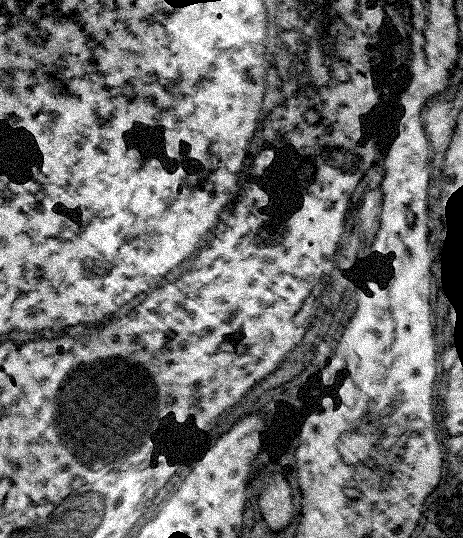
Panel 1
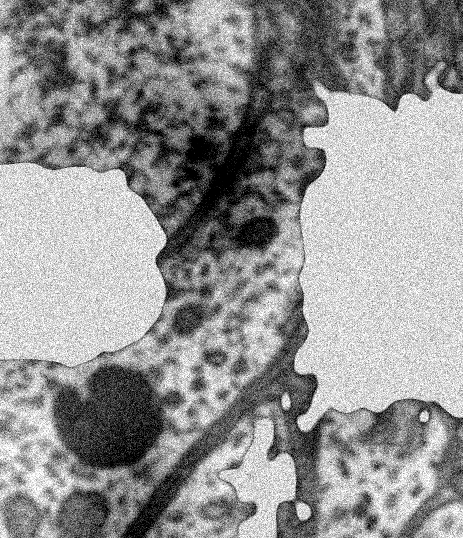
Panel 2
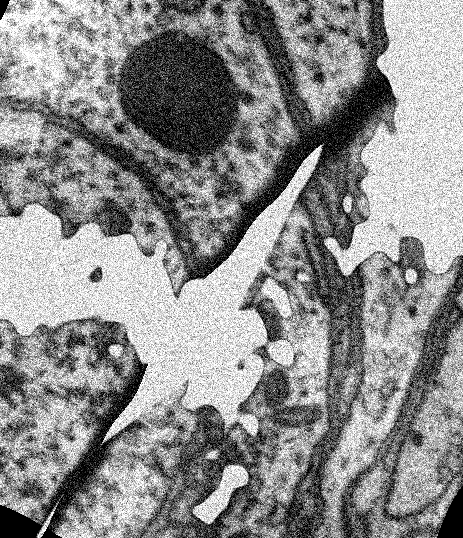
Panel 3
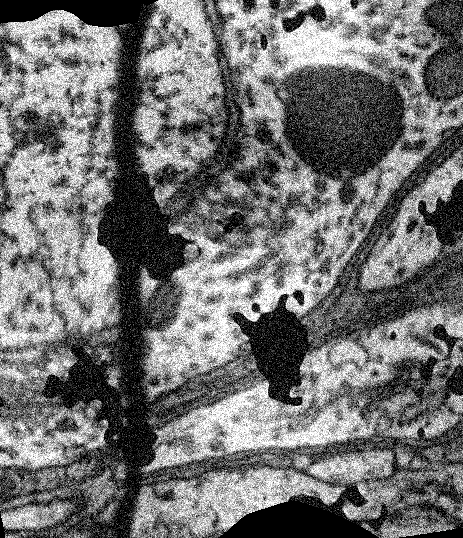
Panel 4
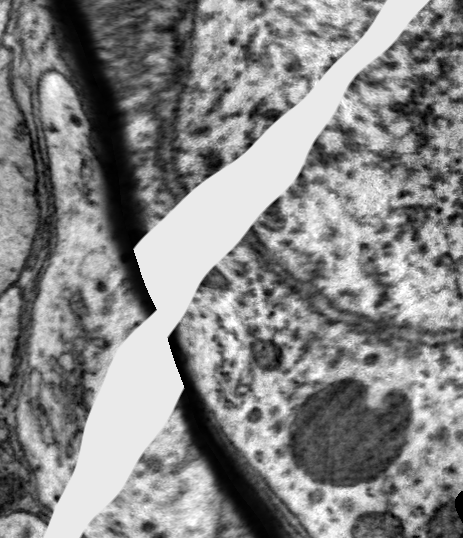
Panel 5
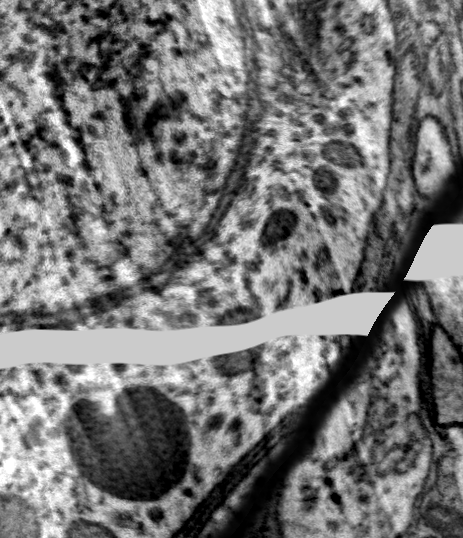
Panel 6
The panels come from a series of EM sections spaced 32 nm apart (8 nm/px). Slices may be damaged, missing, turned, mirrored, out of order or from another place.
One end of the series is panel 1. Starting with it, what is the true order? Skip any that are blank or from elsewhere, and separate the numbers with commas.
1, 3, 4, 2, 5, 6

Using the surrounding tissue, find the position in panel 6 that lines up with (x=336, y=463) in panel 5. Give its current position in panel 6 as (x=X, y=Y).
(x=137, y=477)

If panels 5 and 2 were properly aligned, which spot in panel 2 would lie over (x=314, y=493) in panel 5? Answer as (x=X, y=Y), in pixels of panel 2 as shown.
(x=139, y=470)

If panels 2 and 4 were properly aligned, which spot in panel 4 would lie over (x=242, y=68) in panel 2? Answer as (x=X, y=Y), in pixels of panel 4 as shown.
(x=62, y=324)

